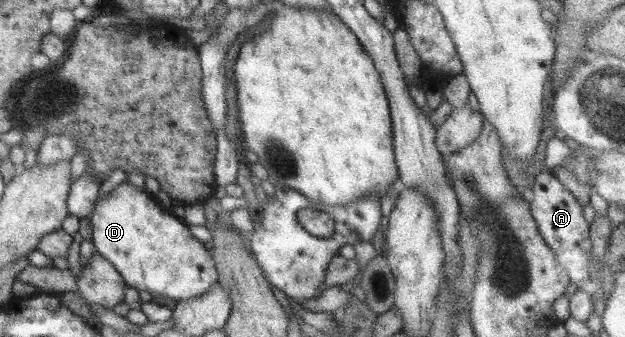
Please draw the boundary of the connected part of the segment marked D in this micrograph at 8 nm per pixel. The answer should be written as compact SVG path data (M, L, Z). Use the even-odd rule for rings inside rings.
M128 182L120 184L115 192L102 196L89 215L92 224L93 240L97 252L106 258L121 274L128 286L139 293L147 291L152 296L165 296L181 302L199 295L207 294L219 281L216 262L212 252L203 242L191 235L189 225L177 217L172 209L167 209L153 199L150 193L131 186Z

